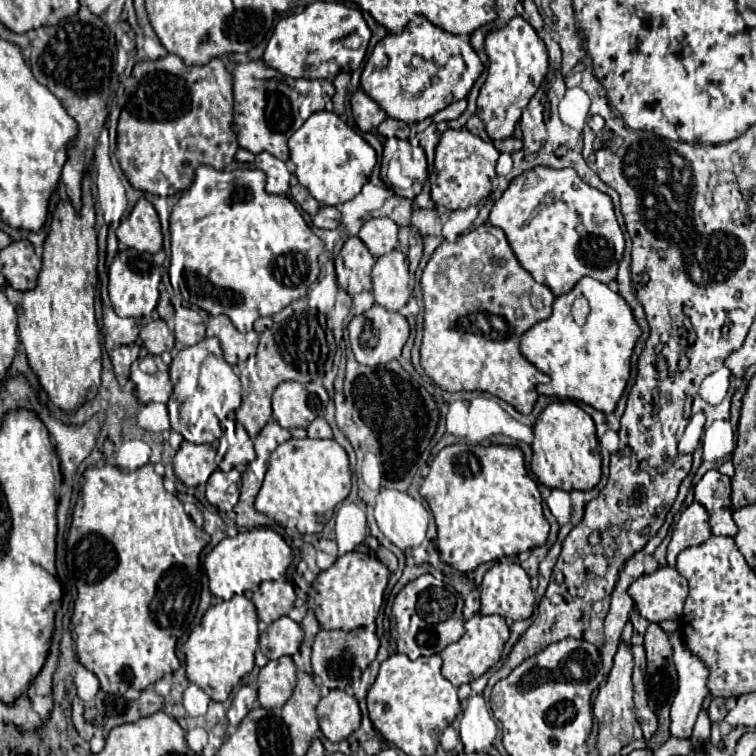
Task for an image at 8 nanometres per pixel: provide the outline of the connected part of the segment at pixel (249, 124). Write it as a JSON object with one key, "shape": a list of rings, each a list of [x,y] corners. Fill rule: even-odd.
{"shape":[[[262,60],[238,64],[232,72],[234,76],[234,122],[238,132],[240,148],[260,154],[270,152],[272,156],[286,162],[288,154],[288,138],[306,122],[306,118],[314,112],[326,108],[326,80],[294,80],[282,76],[280,72],[264,66]]]}

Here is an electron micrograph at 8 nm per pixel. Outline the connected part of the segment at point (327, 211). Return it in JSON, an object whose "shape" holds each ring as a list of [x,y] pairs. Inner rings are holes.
{"shape":[[[322,206],[320,210],[318,210],[318,214],[314,216],[314,224],[318,226],[318,228],[328,228],[328,230],[332,230],[332,228],[338,228],[338,224],[340,224],[340,210],[336,208],[336,206]]]}

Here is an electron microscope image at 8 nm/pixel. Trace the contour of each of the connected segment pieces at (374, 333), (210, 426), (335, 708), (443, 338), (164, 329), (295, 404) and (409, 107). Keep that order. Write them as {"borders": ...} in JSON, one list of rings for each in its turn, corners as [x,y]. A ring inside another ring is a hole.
{"borders":[[[[374,304],[368,312],[354,316],[352,322],[348,324],[348,332],[350,332],[350,346],[352,346],[356,360],[366,366],[378,366],[378,364],[386,364],[394,358],[400,358],[402,346],[406,344],[408,334],[410,334],[406,318],[398,312],[384,310],[380,304]]],[[[204,338],[202,342],[180,350],[170,364],[170,380],[174,384],[168,400],[172,430],[180,432],[184,440],[192,444],[208,444],[218,440],[222,436],[220,422],[242,402],[240,378],[222,358],[220,342],[216,338]]],[[[330,690],[316,708],[322,734],[330,742],[346,740],[360,726],[360,706],[356,698],[342,690]]],[[[482,224],[468,234],[462,234],[456,242],[444,240],[426,264],[420,286],[424,292],[424,338],[420,348],[420,364],[424,372],[442,390],[488,392],[514,406],[520,414],[530,414],[534,402],[538,400],[536,384],[548,382],[548,376],[520,354],[518,344],[520,336],[526,330],[552,314],[552,304],[556,296],[548,286],[538,284],[520,266],[506,240],[504,230],[492,224]]],[[[156,318],[150,324],[142,326],[140,328],[140,338],[144,342],[144,348],[150,354],[170,352],[174,348],[174,334],[162,318]]],[[[282,382],[276,390],[274,390],[274,396],[272,396],[272,412],[274,412],[274,418],[276,422],[282,426],[282,428],[308,428],[310,422],[314,418],[318,418],[328,406],[328,392],[322,384],[306,384],[302,386],[300,382]]],[[[416,16],[400,34],[388,34],[374,46],[364,64],[360,86],[390,118],[412,124],[466,98],[482,70],[484,66],[470,46],[468,36],[444,32],[424,16]],[[418,72],[424,72],[422,80],[416,76]]]]}

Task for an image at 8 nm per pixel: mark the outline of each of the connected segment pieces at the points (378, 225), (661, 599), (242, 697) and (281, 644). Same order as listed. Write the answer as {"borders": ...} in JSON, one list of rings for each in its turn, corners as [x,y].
{"borders":[[[[370,218],[360,228],[358,238],[368,246],[374,258],[380,258],[398,248],[398,226],[390,218]]],[[[664,566],[658,568],[654,574],[646,574],[642,578],[638,578],[630,590],[628,590],[630,598],[636,604],[636,610],[640,612],[642,618],[646,618],[648,622],[660,622],[660,620],[678,620],[688,596],[688,582],[686,578],[682,578],[672,566]]],[[[242,686],[232,700],[232,706],[228,710],[228,722],[232,726],[238,726],[242,722],[242,718],[256,706],[256,690],[252,686]]],[[[282,616],[260,634],[260,650],[270,660],[292,656],[298,652],[302,644],[302,636],[304,636],[302,628],[288,616]]]]}

